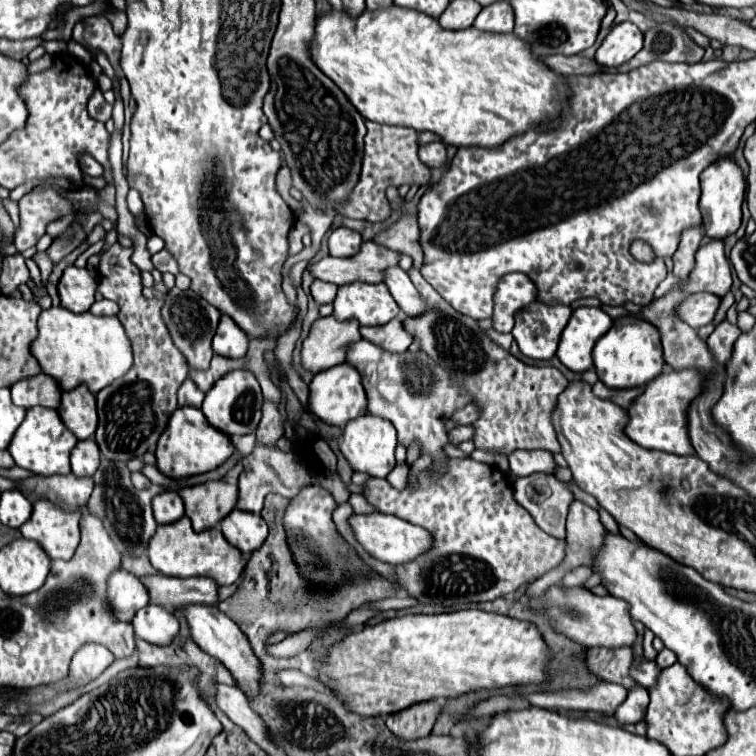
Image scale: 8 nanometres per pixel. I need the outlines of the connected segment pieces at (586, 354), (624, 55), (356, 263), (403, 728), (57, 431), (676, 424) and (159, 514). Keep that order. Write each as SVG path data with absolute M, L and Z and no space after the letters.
M579 307L573 311L567 327L561 333L557 357L559 361L575 371L583 373L593 367L591 351L595 341L603 337L611 327L611 317L599 307Z
M623 21L615 25L603 39L601 47L595 53L595 59L605 67L615 69L625 61L629 61L633 55L637 55L641 47L643 47L643 33L639 31L639 27L631 21Z
M365 241L357 255L345 259L337 259L329 255L313 263L313 267L309 269L315 279L329 281L335 285L347 285L355 281L381 283L385 279L383 271L395 267L399 263L399 257L401 257L399 251L377 245L375 241Z
M419 703L389 715L387 727L399 739L421 739L431 733L439 711L441 711L439 703Z
M33 407L33 409L27 409L25 421L15 431L11 445L9 445L9 453L13 455L15 463L21 469L27 469L35 475L67 475L71 473L69 453L75 445L77 445L77 437L69 433L69 429L63 425L55 409Z
M681 369L681 371L665 371L657 379L653 379L645 393L639 395L629 407L629 425L625 433L645 449L657 449L675 455L693 455L693 445L689 441L687 431L687 409L695 397L703 393L705 375L697 369Z
M163 491L153 499L153 515L159 525L173 523L185 515L183 499L177 491Z

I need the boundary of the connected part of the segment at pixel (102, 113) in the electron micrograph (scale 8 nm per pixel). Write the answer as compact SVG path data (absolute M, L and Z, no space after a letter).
M97 89L93 91L93 95L89 97L89 103L87 103L87 109L89 109L89 115L101 123L109 121L111 119L111 111L113 111L113 105L109 105L105 99L103 99L103 93Z

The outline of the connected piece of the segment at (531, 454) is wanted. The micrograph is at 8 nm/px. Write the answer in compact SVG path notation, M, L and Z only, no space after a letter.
M513 451L509 457L511 477L527 477L531 473L555 473L557 463L549 451Z

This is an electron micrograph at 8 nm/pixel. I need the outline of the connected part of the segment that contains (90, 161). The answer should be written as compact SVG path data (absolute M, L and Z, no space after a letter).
M81 153L79 159L85 159L85 173L87 175L101 175L103 173L103 167L89 153Z

